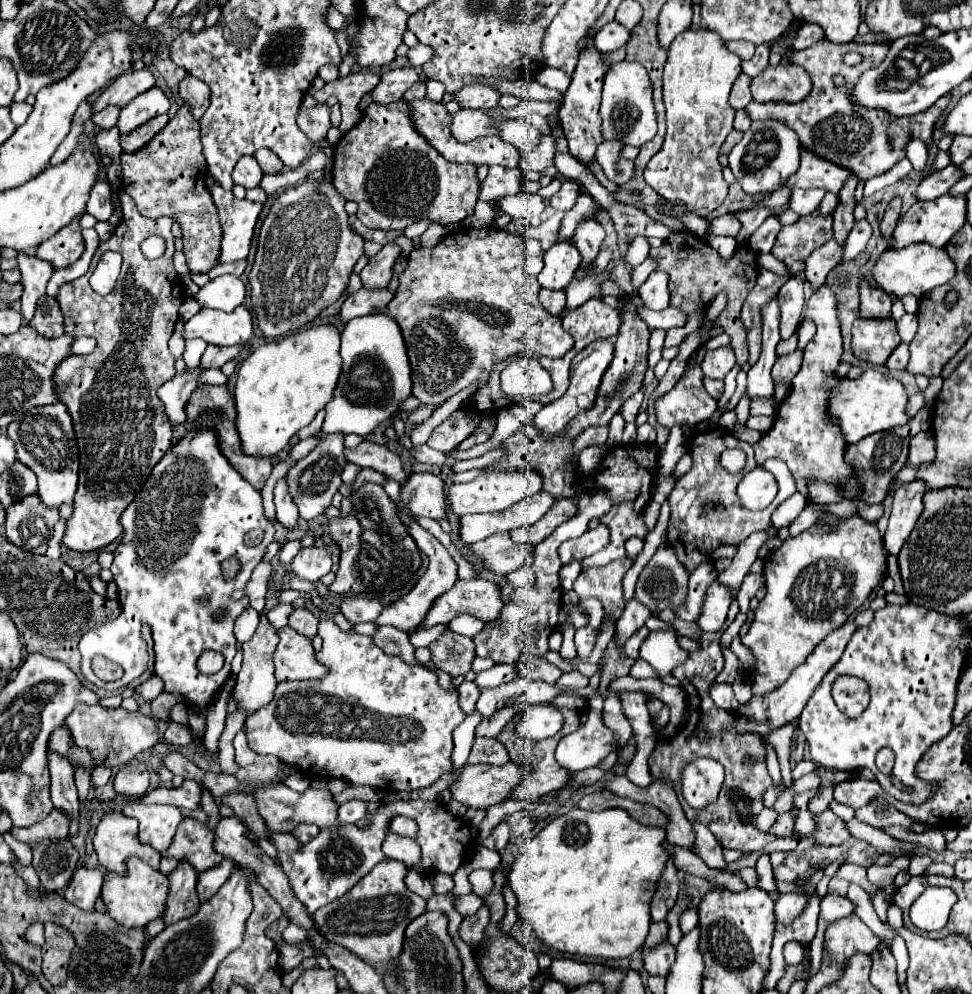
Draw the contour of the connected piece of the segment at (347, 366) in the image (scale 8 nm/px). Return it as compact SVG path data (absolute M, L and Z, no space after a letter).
M365 315L365 317L351 319L341 333L341 359L343 359L343 373L337 383L333 401L329 401L329 405L325 407L327 415L323 421L321 435L339 431L339 433L355 433L359 437L367 437L383 421L389 421L395 415L399 415L403 401L413 393L411 365L409 365L407 347L405 347L401 329L387 315Z

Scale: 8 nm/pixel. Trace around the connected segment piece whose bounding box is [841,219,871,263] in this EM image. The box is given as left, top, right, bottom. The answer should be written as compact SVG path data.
M867 219L863 221L857 221L853 231L849 233L845 245L843 245L843 257L841 257L841 263L849 263L853 261L861 251L865 251L867 243L871 239L871 225Z

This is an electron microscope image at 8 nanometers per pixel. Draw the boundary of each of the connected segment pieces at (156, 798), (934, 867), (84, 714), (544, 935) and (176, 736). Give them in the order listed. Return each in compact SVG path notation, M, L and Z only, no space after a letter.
M185 779L181 787L177 789L153 789L151 793L143 795L137 799L137 803L167 803L167 805L175 805L175 807L183 807L183 809L197 809L199 807L199 787L193 779Z
M936 862L931 864L925 874L929 875L943 875L946 877L953 877L954 876L954 867L946 864L946 863L941 863L941 862Z
M77 705L75 711L69 713L65 719L65 725L69 727L73 739L77 745L87 747L91 755L97 759L99 765L107 765L115 769L115 765L125 765L135 755L139 755L145 749L151 749L155 745L169 745L157 729L157 721L153 717L147 717L139 711L127 711L123 707L117 709L105 709L101 705Z
M573 807L565 815L553 819L531 843L517 855L511 873L509 887L517 897L517 913L531 925L525 925L549 947L563 953L579 953L603 959L621 959L637 951L651 923L651 899L657 891L657 883L671 859L665 849L665 829L647 827L633 819L623 809L585 811Z
M173 721L169 723L169 727L165 731L165 739L171 745L175 745L175 747L185 747L185 745L189 745L193 741L189 727L187 725L181 725L181 723L173 723Z

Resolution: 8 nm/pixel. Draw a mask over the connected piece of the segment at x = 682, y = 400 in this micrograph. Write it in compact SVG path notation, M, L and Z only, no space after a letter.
M702 345L697 351L697 361L693 371L687 371L679 383L665 395L661 395L655 401L657 411L657 423L661 427L671 429L673 425L697 425L701 421L707 421L715 409L717 401L711 399L711 395L703 387L703 371L701 361L706 353L706 346Z

